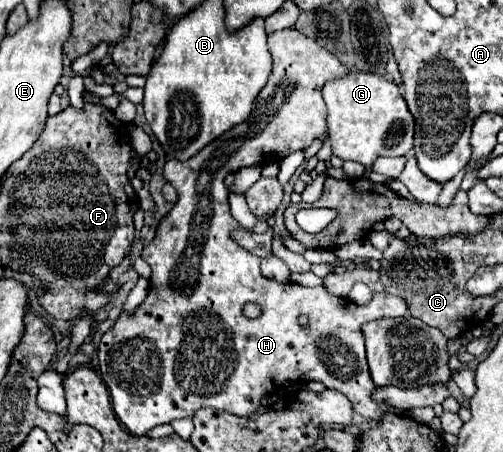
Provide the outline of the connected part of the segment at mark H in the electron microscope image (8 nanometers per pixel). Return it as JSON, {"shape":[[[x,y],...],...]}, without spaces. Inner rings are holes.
{"shape":[[[296,28],[272,32],[268,36],[268,46],[274,66],[268,86],[254,102],[250,118],[212,140],[186,162],[166,156],[164,178],[176,188],[178,202],[170,210],[168,238],[154,238],[150,246],[142,250],[142,258],[152,268],[150,290],[144,302],[134,312],[122,312],[114,326],[100,340],[100,376],[110,390],[118,420],[136,436],[146,434],[158,424],[170,424],[178,418],[192,418],[194,412],[206,406],[230,412],[234,416],[252,416],[260,410],[260,400],[264,396],[288,382],[300,380],[316,380],[326,388],[346,394],[354,410],[370,420],[380,420],[384,412],[404,414],[388,404],[374,404],[370,398],[376,386],[366,364],[362,324],[384,316],[410,318],[408,304],[398,296],[374,294],[370,304],[358,306],[348,298],[330,294],[324,286],[306,288],[294,282],[282,284],[278,280],[264,278],[260,272],[260,258],[246,252],[230,238],[230,232],[240,226],[228,210],[228,188],[224,184],[226,174],[238,172],[242,166],[264,166],[278,162],[296,150],[306,150],[314,138],[324,138],[326,104],[322,100],[322,86],[348,74],[348,68],[342,66],[334,54],[324,50],[314,40],[302,36]],[[248,302],[262,306],[262,314],[258,318],[244,316],[242,308]],[[300,316],[308,318],[306,326],[300,326]]]}

